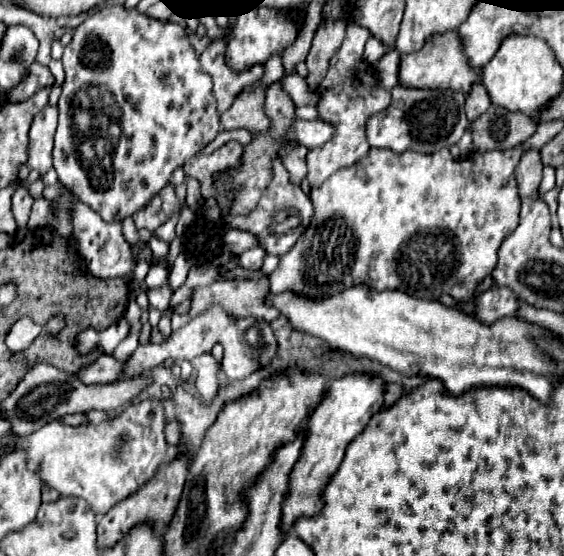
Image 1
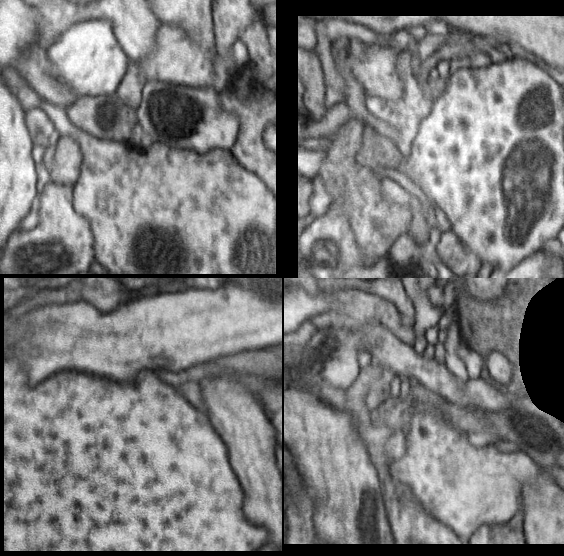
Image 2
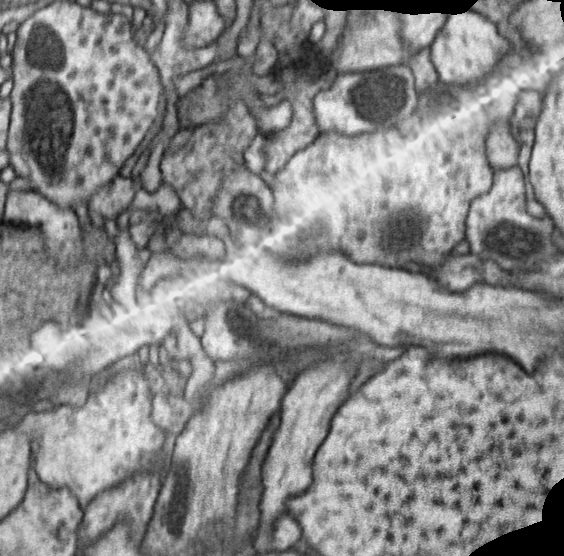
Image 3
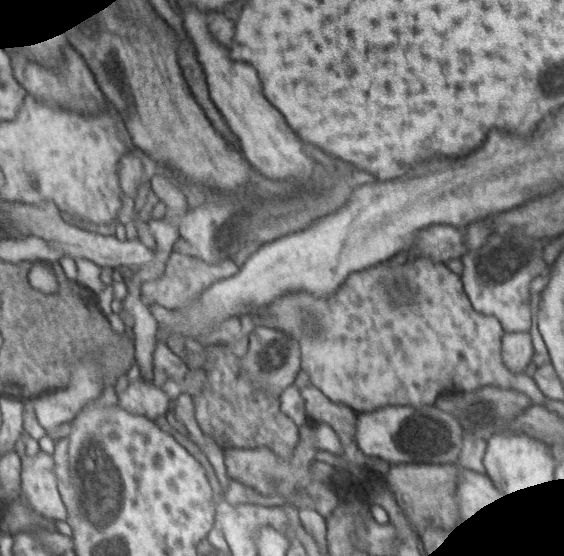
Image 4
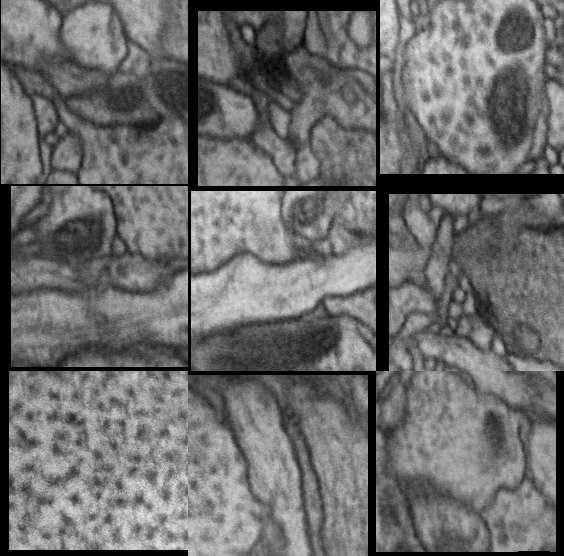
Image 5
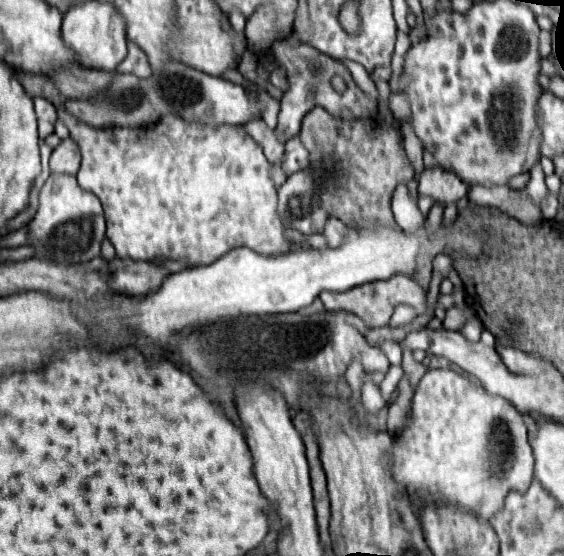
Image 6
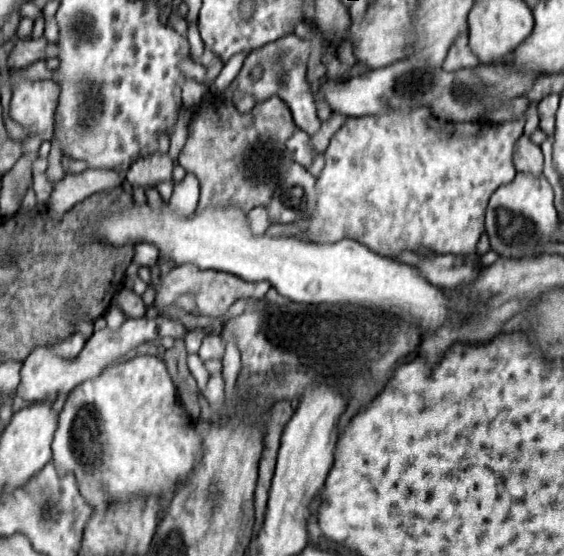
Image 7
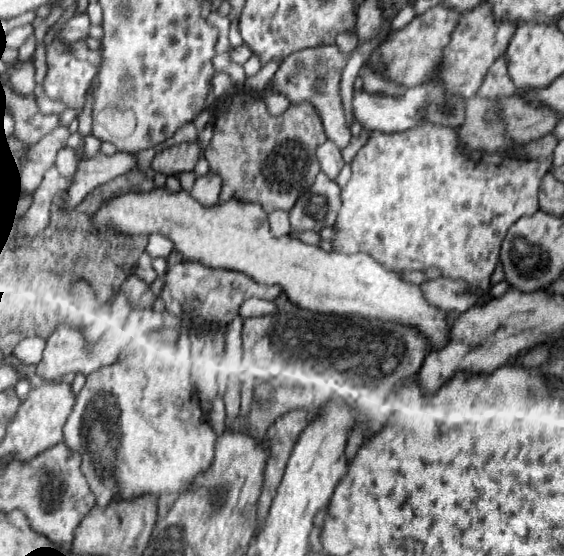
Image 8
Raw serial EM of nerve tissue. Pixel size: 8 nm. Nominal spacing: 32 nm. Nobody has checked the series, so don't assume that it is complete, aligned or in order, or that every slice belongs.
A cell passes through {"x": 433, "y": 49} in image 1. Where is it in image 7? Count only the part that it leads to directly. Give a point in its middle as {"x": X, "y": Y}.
{"x": 382, "y": 37}

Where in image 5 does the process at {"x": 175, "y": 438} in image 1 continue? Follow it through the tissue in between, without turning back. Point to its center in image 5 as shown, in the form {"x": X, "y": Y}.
{"x": 393, "y": 408}

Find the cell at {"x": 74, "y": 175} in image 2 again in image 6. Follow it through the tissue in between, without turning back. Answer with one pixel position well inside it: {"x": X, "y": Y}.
{"x": 65, "y": 160}

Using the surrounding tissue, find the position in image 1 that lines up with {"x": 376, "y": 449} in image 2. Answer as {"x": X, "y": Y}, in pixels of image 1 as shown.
{"x": 197, "y": 436}

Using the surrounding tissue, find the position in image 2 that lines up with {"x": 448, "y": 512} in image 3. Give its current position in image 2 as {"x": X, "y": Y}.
{"x": 103, "y": 531}

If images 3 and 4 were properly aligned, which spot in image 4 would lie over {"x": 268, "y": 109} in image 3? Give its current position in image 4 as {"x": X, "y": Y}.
{"x": 314, "y": 448}

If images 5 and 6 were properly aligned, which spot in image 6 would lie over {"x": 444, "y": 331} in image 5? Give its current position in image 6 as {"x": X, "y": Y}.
{"x": 432, "y": 323}

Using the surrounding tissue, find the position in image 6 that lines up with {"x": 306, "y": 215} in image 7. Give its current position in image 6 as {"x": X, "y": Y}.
{"x": 284, "y": 224}

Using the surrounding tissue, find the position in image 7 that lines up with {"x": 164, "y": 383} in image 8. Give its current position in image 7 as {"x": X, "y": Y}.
{"x": 147, "y": 389}

